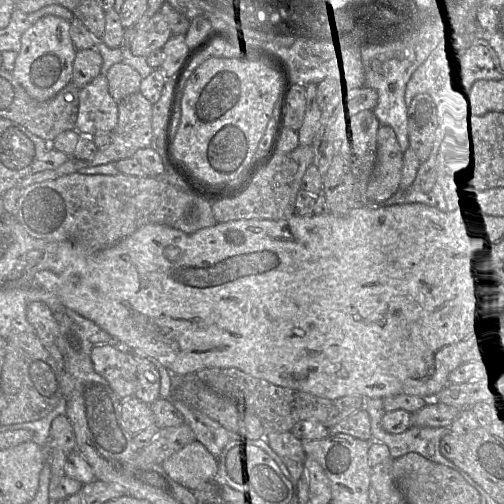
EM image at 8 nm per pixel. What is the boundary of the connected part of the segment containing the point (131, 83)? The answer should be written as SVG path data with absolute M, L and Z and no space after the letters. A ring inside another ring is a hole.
M123 61L110 67L106 79L109 93L117 103L140 91L141 76L133 67Z

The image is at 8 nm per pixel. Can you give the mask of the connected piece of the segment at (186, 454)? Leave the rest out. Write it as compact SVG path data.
M195 440L173 453L161 465L175 482L191 491L216 480L218 471L217 458Z

